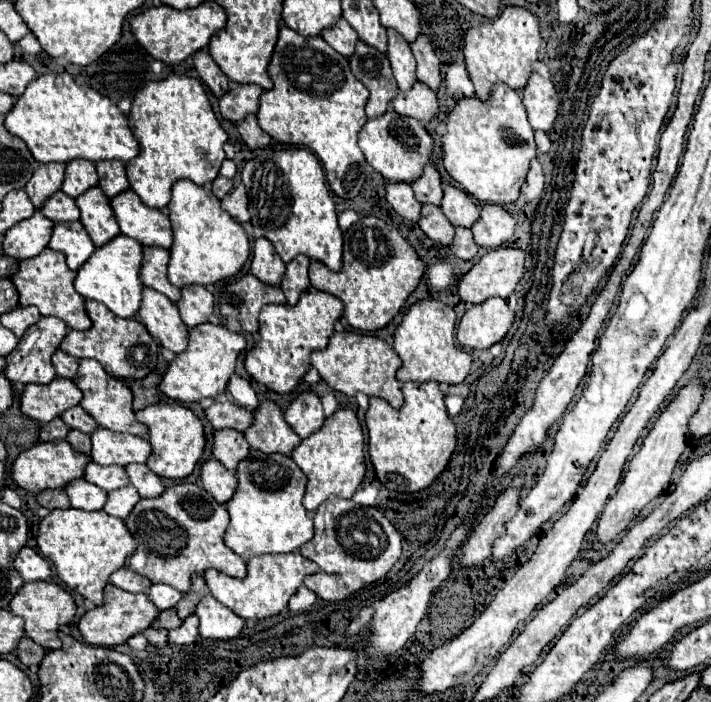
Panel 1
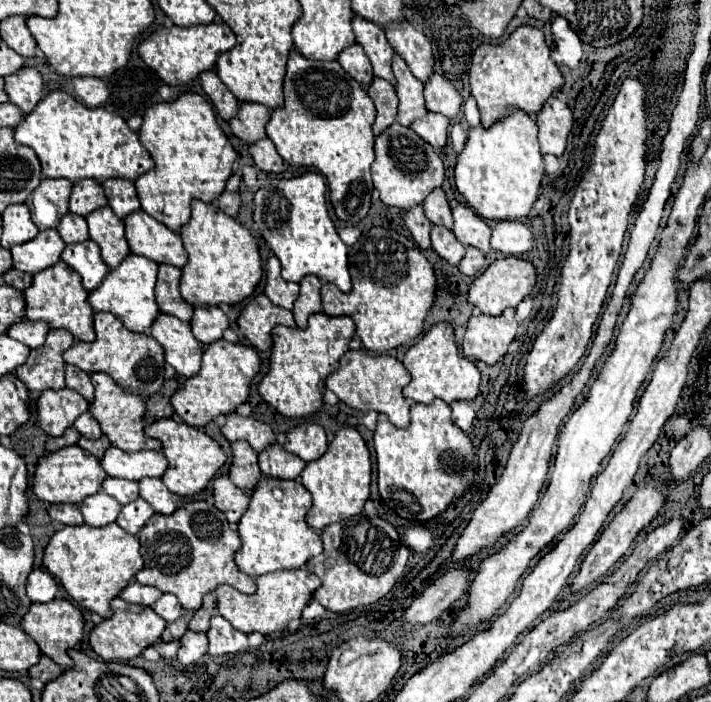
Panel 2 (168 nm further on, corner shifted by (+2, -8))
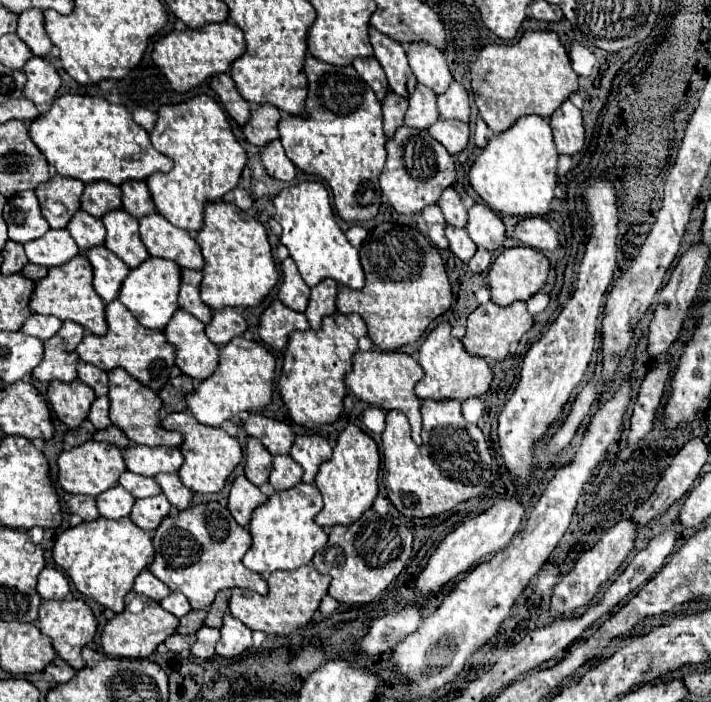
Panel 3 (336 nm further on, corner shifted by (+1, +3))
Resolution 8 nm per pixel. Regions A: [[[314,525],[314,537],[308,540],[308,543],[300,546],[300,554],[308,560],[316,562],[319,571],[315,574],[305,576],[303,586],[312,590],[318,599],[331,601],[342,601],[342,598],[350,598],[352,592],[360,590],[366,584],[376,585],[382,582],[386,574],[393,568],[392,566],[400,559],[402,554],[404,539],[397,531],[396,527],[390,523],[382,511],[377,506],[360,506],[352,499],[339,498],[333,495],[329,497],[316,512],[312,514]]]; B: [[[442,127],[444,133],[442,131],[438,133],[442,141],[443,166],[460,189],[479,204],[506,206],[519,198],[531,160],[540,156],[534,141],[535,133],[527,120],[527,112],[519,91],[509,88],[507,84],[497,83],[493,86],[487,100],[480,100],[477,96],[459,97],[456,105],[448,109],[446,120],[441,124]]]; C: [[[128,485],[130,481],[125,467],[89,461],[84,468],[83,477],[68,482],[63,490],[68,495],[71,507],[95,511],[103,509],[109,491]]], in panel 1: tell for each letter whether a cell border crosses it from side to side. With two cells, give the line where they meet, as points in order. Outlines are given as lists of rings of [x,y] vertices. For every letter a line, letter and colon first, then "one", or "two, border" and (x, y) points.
A: one
B: one
C: two, border (83, 476), (87, 481), (99, 486), (106, 493)

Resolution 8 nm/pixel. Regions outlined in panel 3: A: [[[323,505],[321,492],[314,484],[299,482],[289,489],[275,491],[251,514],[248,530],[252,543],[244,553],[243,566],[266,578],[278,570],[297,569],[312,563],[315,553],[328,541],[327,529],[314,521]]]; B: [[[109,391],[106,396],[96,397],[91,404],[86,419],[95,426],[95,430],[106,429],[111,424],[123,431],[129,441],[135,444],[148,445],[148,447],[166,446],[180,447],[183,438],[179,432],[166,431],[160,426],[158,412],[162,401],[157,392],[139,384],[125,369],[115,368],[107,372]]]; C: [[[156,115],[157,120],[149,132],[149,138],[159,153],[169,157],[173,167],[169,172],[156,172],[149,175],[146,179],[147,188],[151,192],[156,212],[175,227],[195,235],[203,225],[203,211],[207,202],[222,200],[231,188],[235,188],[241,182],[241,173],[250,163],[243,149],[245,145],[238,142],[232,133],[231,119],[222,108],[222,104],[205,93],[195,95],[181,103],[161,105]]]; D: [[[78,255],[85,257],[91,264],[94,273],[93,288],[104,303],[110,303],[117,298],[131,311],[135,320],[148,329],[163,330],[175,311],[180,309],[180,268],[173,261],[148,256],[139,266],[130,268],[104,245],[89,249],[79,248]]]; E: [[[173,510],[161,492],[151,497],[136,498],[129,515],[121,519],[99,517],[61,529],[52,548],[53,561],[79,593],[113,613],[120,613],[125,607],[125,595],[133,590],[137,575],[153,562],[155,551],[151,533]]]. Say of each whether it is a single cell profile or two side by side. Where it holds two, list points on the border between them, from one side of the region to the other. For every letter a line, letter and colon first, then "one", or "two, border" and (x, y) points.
A: one
B: two, border (107, 396), (109, 402), (108, 418), (112, 423)
C: one
D: two, border (130, 268), (118, 288), (117, 297)
E: two, border (128, 515), (136, 524), (150, 533)

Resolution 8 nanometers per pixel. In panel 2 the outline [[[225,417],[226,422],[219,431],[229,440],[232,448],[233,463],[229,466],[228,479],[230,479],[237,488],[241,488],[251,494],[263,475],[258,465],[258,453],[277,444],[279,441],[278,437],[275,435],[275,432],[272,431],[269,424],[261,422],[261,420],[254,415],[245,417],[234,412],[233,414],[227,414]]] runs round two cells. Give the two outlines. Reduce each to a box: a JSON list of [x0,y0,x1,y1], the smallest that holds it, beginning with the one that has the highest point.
[[219,412,278,453],[228,441,263,494]]

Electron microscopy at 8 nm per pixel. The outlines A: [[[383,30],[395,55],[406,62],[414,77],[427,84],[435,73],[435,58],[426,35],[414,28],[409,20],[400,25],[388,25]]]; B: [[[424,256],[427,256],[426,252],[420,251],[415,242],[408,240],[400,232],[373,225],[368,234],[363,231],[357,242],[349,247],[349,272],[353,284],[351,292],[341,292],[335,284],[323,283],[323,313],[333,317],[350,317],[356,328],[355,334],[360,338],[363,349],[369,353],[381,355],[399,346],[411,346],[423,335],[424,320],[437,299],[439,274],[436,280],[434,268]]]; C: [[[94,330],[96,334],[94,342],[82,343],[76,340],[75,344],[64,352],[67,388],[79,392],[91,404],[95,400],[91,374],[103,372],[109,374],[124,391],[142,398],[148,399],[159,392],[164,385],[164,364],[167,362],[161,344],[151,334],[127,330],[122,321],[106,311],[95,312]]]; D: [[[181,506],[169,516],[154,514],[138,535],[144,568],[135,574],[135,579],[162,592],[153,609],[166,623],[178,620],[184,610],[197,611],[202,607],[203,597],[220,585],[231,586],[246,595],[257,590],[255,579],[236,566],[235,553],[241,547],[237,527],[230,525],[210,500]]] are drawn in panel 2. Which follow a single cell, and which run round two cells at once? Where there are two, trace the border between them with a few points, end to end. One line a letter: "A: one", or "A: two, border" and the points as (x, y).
A: one
B: one
C: two, border (66, 365), (76, 365), (90, 375)
D: two, border (162, 593), (171, 593), (178, 600), (183, 610)

